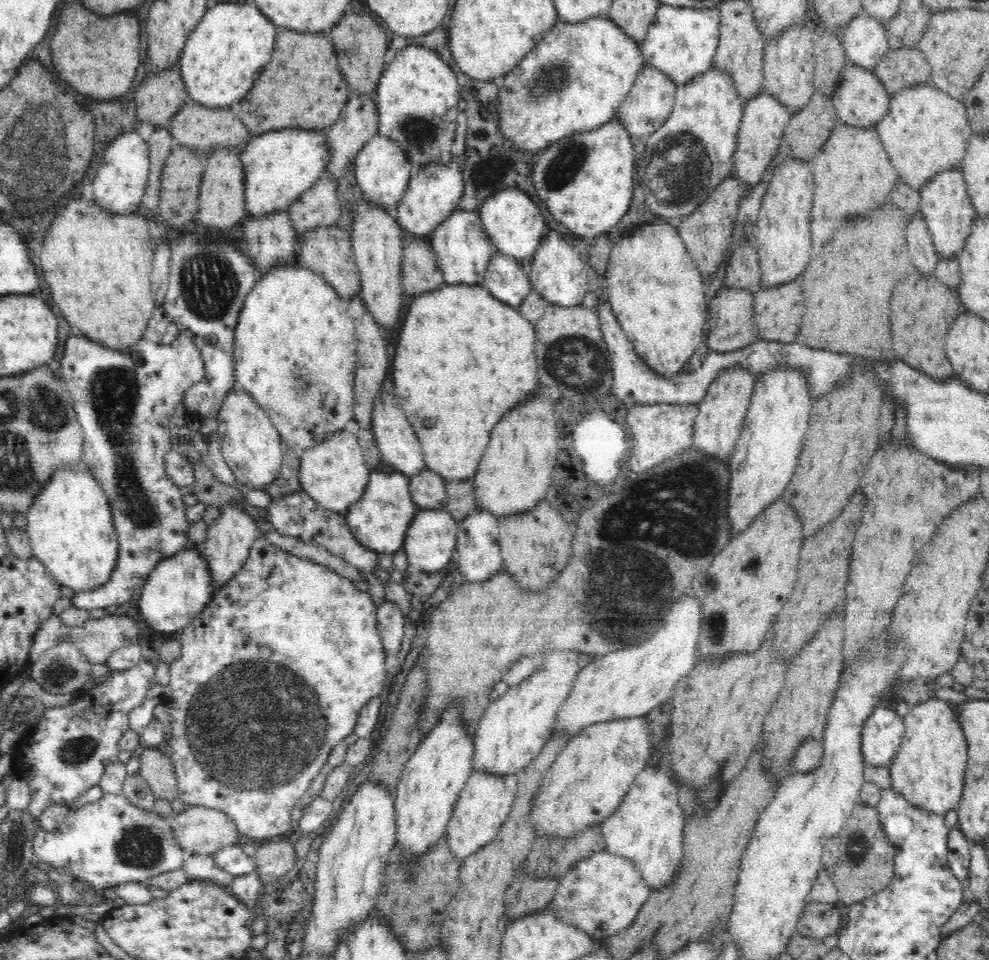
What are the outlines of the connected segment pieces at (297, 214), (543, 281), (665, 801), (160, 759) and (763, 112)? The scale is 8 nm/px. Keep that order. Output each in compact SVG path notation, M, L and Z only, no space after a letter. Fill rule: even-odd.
M323 174L306 192L303 192L286 210L289 212L290 221L296 231L297 240L307 230L316 227L331 227L337 225L340 218L340 200L338 199L338 182L332 177Z
M546 232L532 256L529 264L524 266L525 274L531 283L532 290L542 296L552 305L561 307L582 306L582 300L589 290L588 278L586 278L585 259L576 252L574 246L570 246L558 232Z
M648 766L636 776L622 804L600 824L605 850L636 863L639 874L651 889L670 886L680 872L683 857L684 812L678 806L678 788L670 780L672 774Z
M158 747L143 749L138 757L141 764L139 773L154 797L169 802L179 798L178 781L171 760Z
M762 90L748 99L743 106L743 117L737 134L736 150L733 154L735 178L740 181L743 190L751 189L762 178L764 171L773 161L780 143L784 142L783 134L791 115L776 97Z

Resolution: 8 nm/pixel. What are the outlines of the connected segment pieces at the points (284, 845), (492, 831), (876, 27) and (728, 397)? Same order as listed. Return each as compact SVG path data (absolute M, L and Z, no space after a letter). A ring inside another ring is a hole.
M274 837L265 840L257 847L255 862L261 883L266 888L285 876L293 868L296 862L294 844L284 839Z
M473 772L464 790L460 792L459 800L447 826L446 838L452 855L464 860L466 856L479 851L495 838L511 812L517 796L517 784L518 780L514 775L493 776L486 772Z
M864 12L849 20L839 32L848 65L872 71L891 50L885 24Z
M746 367L724 369L708 386L708 394L698 405L698 416L694 424L693 448L704 455L718 457L728 463L740 438L753 390L754 373Z

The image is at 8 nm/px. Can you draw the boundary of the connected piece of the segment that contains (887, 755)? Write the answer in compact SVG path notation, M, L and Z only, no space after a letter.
M885 706L876 707L862 730L861 752L865 765L889 767L903 742L903 717Z

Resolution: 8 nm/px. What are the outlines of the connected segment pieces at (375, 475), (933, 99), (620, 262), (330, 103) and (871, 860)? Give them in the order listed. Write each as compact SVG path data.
M371 471L367 487L360 500L345 515L352 535L368 549L382 554L399 551L406 540L408 527L411 525L418 507L411 499L409 478L400 471Z
M922 83L904 87L889 95L888 112L875 124L898 176L914 188L922 188L935 174L948 169L960 169L972 129L963 102L940 91L934 84Z
M655 224L655 225L642 225L640 228L634 229L632 234L629 234L627 237L620 239L612 247L610 254L610 260L607 264L607 270L605 274L605 293L608 294L607 301L610 303L610 307L614 310L618 322L622 324L628 340L634 344L636 348L636 354L642 358L644 364L647 364L654 372L659 373L661 377L673 378L676 377L680 372L686 370L687 362L690 360L690 357L696 352L696 349L702 344L700 341L703 337L706 336L707 331L707 303L705 291L707 289L706 284L702 281L703 276L696 268L693 258L690 257L688 249L684 244L684 241L681 239L681 236L678 236L679 232L677 231L676 224Z
M291 30L278 31L274 54L270 64L266 64L260 80L252 86L252 90L238 102L237 118L240 119L251 136L263 135L265 132L282 129L304 129L308 131L322 131L332 126L340 118L344 105L351 99L344 77L338 68L337 53L333 44L325 33L298 32Z
M859 803L844 823L837 838L839 861L831 878L838 891L839 902L844 905L863 901L886 889L895 876L896 849L882 830L877 808Z

